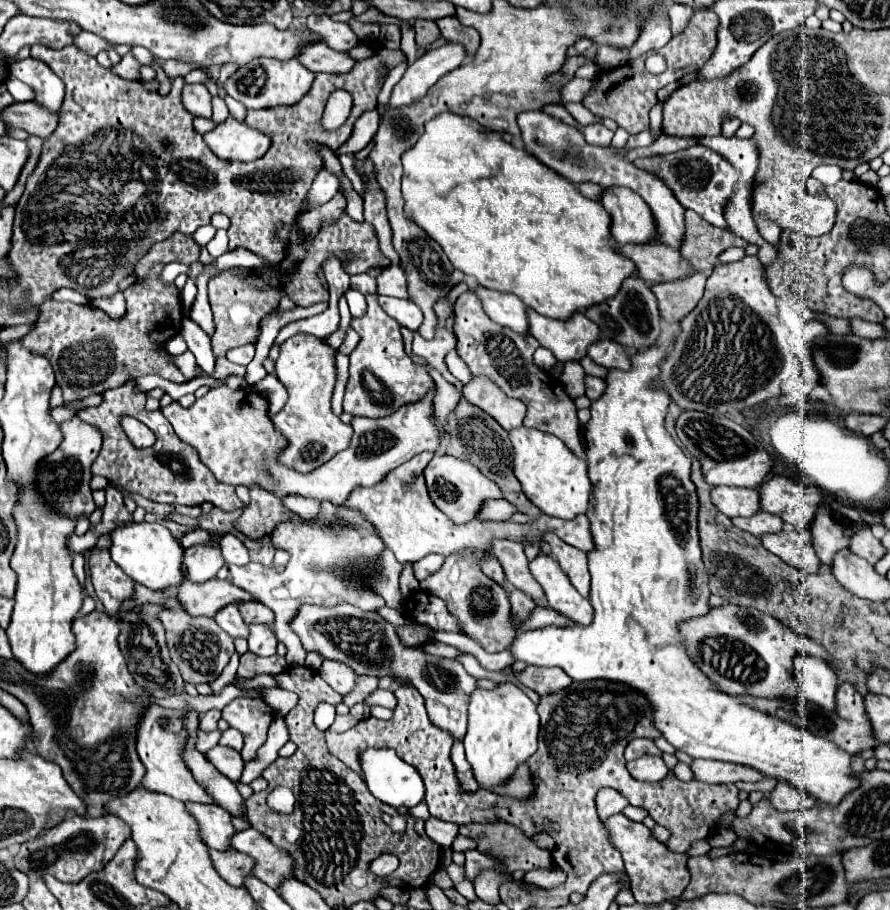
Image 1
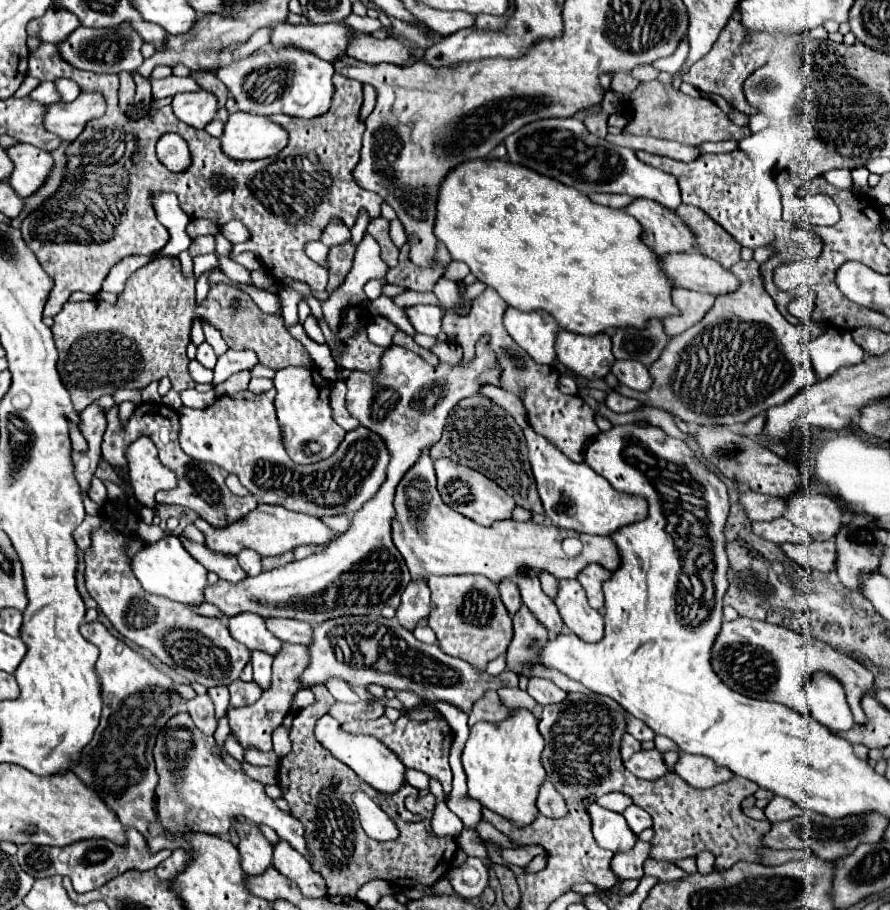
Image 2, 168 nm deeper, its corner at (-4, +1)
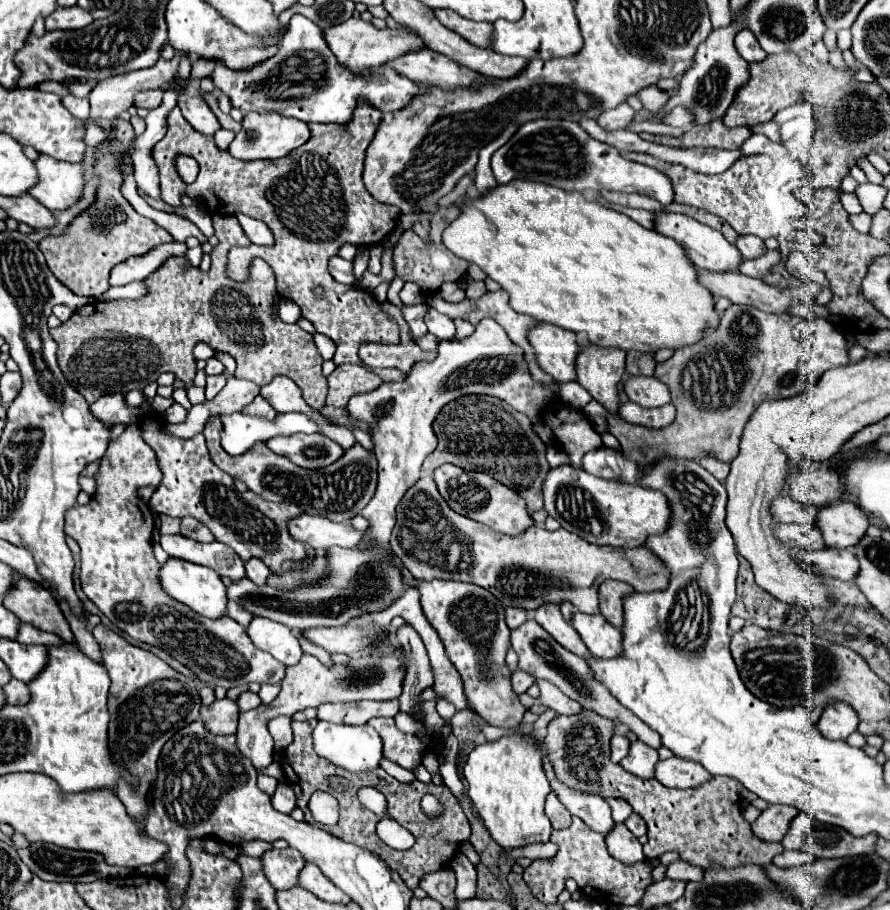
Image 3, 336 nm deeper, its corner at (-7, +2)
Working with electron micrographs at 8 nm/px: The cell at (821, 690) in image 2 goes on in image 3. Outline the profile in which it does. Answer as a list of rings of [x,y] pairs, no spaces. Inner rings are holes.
[[[836,702],[836,706],[828,706],[820,716],[818,730],[828,740],[846,740],[858,728],[858,718],[854,710],[848,710],[844,702]]]

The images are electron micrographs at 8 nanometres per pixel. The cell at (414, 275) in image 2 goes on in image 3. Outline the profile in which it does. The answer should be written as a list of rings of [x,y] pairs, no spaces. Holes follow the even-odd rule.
[[[448,206],[448,208],[438,208],[434,214],[432,214],[432,220],[430,220],[430,236],[432,236],[432,244],[424,244],[412,230],[404,232],[402,238],[398,240],[398,244],[394,246],[394,264],[396,264],[396,274],[404,280],[404,282],[414,282],[420,286],[422,294],[436,294],[440,290],[440,286],[444,282],[458,282],[466,270],[468,270],[468,262],[462,260],[462,258],[456,258],[442,242],[442,232],[446,228],[446,224],[450,224],[452,220],[456,220],[460,216],[460,208],[458,206]],[[408,244],[424,244],[424,248],[428,248],[426,252],[422,250],[410,250]],[[418,254],[424,254],[424,262]]]

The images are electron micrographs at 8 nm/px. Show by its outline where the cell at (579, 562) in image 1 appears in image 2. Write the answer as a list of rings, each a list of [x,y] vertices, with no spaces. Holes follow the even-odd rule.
[[[589,563],[579,575],[577,581],[581,583],[581,587],[587,593],[589,605],[597,611],[603,611],[603,591],[601,591],[601,583],[609,579],[609,571],[597,563]]]

